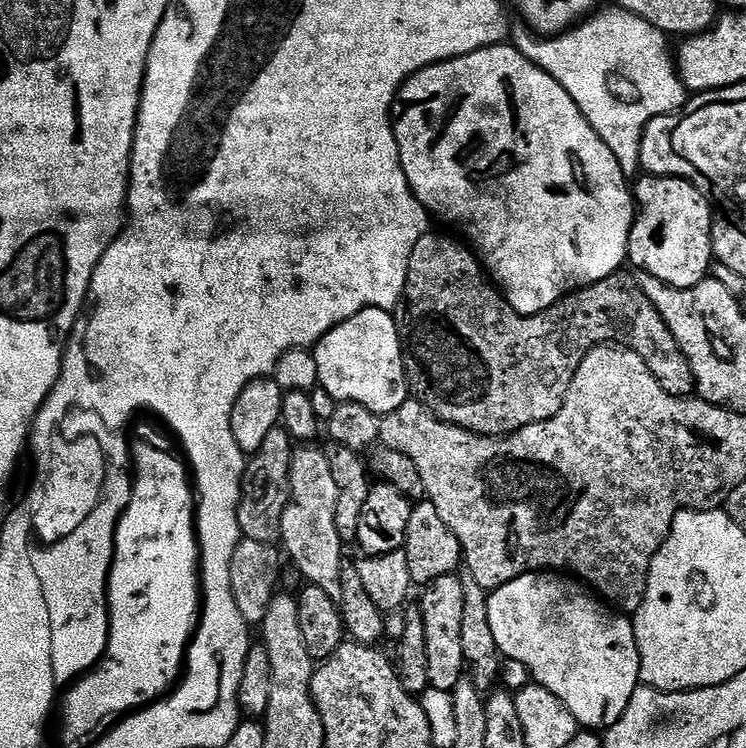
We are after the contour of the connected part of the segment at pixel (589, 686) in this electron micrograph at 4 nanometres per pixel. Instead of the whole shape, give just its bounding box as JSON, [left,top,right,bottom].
[488,570,641,730]

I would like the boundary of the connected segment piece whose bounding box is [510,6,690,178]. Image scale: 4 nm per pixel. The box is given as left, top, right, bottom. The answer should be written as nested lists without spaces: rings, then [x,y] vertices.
[[[622,7],[602,8],[556,36],[542,36],[523,23],[513,23],[510,40],[527,60],[546,70],[574,98],[578,110],[618,158],[625,176],[632,178],[641,171],[641,138],[646,125],[659,116],[679,112],[690,93],[680,80],[666,33]]]

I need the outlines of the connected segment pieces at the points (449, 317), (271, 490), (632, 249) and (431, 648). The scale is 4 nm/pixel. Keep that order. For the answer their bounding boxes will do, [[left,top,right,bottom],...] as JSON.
[[395,234,696,436],[238,426,294,544],[628,174,714,288],[418,576,466,691]]

